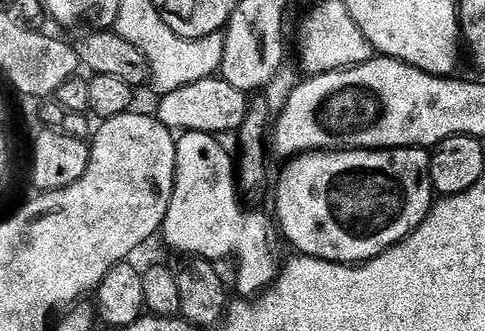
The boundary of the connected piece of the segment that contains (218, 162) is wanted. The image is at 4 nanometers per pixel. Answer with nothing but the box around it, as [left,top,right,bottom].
[160,131,280,297]

